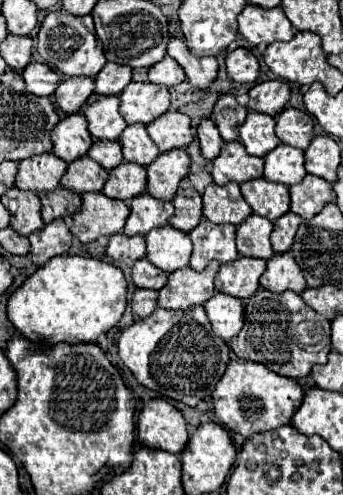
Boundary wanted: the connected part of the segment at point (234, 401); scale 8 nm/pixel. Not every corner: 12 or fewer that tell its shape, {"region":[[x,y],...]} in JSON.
{"region":[[233,358],[213,390],[217,420],[249,438],[289,424],[303,388]]}

